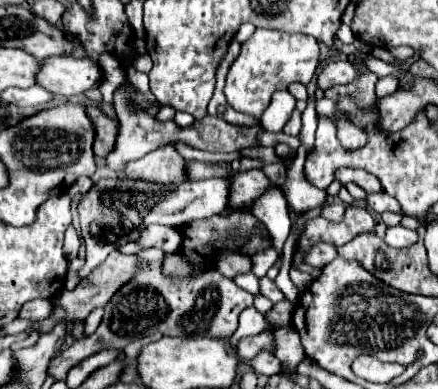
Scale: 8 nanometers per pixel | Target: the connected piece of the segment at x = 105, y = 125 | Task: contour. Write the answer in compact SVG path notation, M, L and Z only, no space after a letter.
M100 104L96 106L88 106L88 114L92 118L92 122L96 124L94 130L96 130L96 140L94 140L94 154L98 158L106 158L110 154L110 150L114 148L114 142L116 142L116 136L118 136L118 120L114 118L108 118Z

